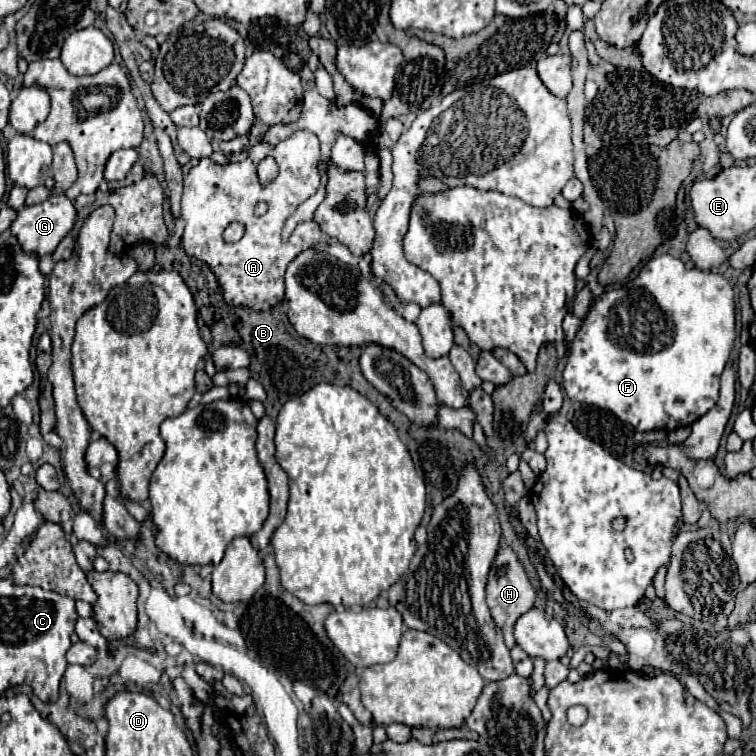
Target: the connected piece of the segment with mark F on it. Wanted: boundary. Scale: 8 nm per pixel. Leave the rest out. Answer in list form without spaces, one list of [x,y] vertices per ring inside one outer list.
[[[672,255],[654,257],[636,279],[594,299],[590,313],[572,341],[566,361],[562,383],[566,395],[582,405],[608,409],[638,431],[674,431],[690,427],[718,401],[720,375],[730,363],[736,341],[734,315],[734,291],[726,277],[696,267],[686,269],[684,263]]]

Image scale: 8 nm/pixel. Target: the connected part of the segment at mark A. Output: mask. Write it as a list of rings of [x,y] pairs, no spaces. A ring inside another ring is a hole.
[[[304,129],[296,131],[276,145],[258,141],[254,147],[250,147],[248,157],[242,163],[218,165],[212,159],[200,159],[198,165],[194,165],[184,177],[180,217],[184,219],[186,227],[182,235],[182,247],[188,257],[196,257],[212,269],[220,283],[222,297],[230,307],[268,311],[270,307],[286,301],[284,275],[288,265],[302,251],[314,249],[318,243],[328,241],[328,237],[318,229],[314,221],[300,223],[290,237],[282,237],[282,227],[286,219],[296,211],[302,201],[314,195],[320,187],[320,175],[316,169],[318,161],[318,137]],[[266,157],[274,157],[280,171],[274,181],[262,185],[256,167]],[[262,199],[268,203],[268,211],[256,217],[254,207]],[[232,221],[238,221],[246,227],[246,233],[238,243],[226,243],[222,239],[222,231]]]

